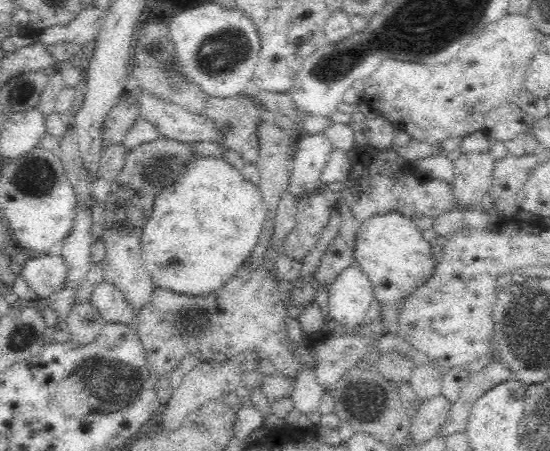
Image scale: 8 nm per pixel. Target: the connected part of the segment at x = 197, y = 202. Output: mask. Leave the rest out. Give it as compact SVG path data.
M207 156L193 159L193 163L187 165L187 171L179 175L173 185L159 191L140 240L143 265L155 287L199 296L228 283L241 265L248 262L247 257L263 231L267 211L258 188L221 156Z

